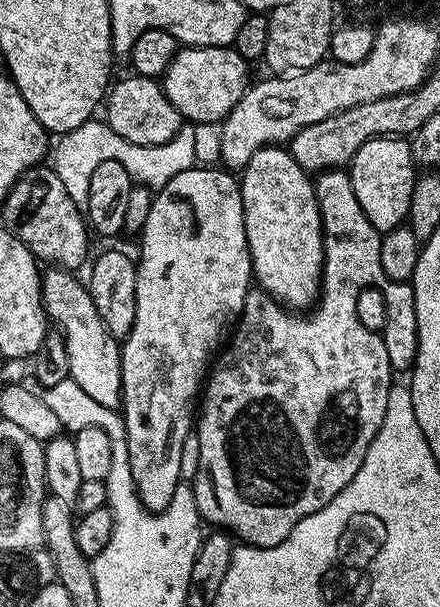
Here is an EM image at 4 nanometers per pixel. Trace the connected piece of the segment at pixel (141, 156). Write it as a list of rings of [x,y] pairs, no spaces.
[[[93,119],[82,123],[82,127],[71,129],[70,132],[63,134],[57,140],[60,141],[57,145],[55,142],[50,153],[50,168],[58,175],[58,179],[62,179],[66,192],[70,194],[70,199],[74,199],[76,205],[84,207],[88,204],[90,175],[94,175],[94,167],[98,167],[98,163],[106,163],[106,159],[114,159],[122,163],[122,167],[126,167],[126,171],[133,179],[139,178],[139,173],[156,177],[157,186],[170,183],[174,175],[193,168],[197,164],[194,155],[195,130],[195,124],[184,123],[181,124],[180,130],[176,132],[176,137],[172,141],[161,145],[139,145],[122,139],[122,135],[115,133],[103,120]]]

